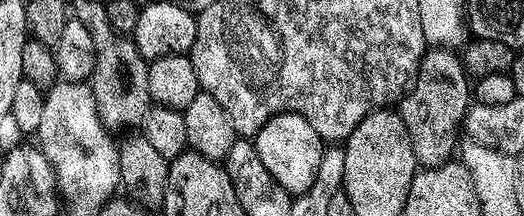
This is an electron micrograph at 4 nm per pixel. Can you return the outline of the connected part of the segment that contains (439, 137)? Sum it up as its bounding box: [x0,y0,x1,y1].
[397,49,473,168]

